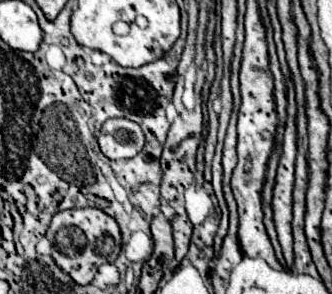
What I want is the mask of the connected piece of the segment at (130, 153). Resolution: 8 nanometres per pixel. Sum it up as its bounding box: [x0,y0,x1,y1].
[99,117,145,161]

